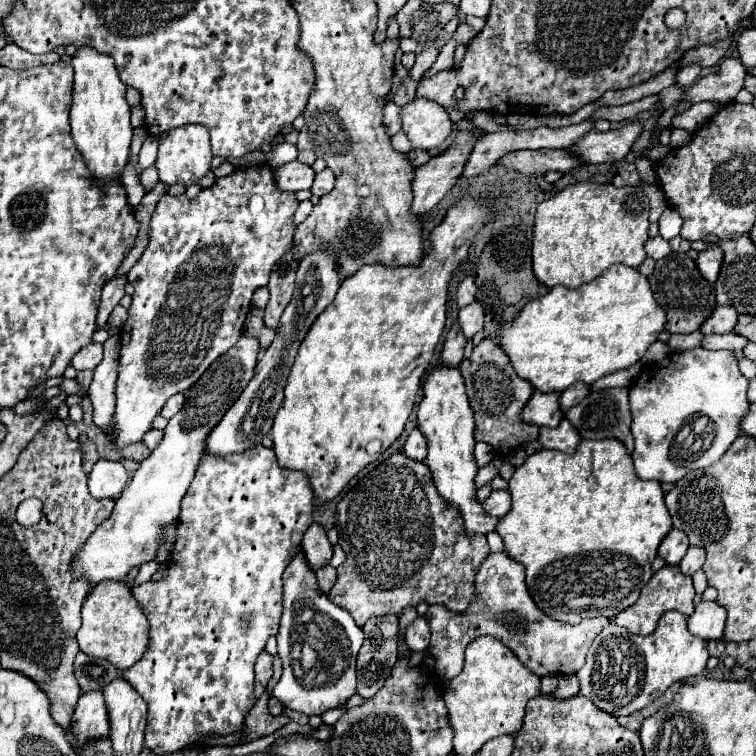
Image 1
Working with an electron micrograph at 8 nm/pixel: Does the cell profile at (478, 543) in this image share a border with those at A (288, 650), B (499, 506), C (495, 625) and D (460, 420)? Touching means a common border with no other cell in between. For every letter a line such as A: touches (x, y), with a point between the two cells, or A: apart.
A: touches (344, 609)
B: apart
C: touches (473, 593)
D: touches (449, 503)

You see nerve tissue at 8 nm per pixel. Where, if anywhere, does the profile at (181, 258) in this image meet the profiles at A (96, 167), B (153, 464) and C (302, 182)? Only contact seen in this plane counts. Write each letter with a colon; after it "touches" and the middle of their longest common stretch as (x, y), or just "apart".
A: apart
B: touches (211, 364)
C: touches (278, 186)

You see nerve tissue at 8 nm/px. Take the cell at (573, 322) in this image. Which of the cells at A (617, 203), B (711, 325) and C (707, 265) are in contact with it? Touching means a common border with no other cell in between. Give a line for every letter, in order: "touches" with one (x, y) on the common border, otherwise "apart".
A: touches (595, 277)
B: apart
C: apart

